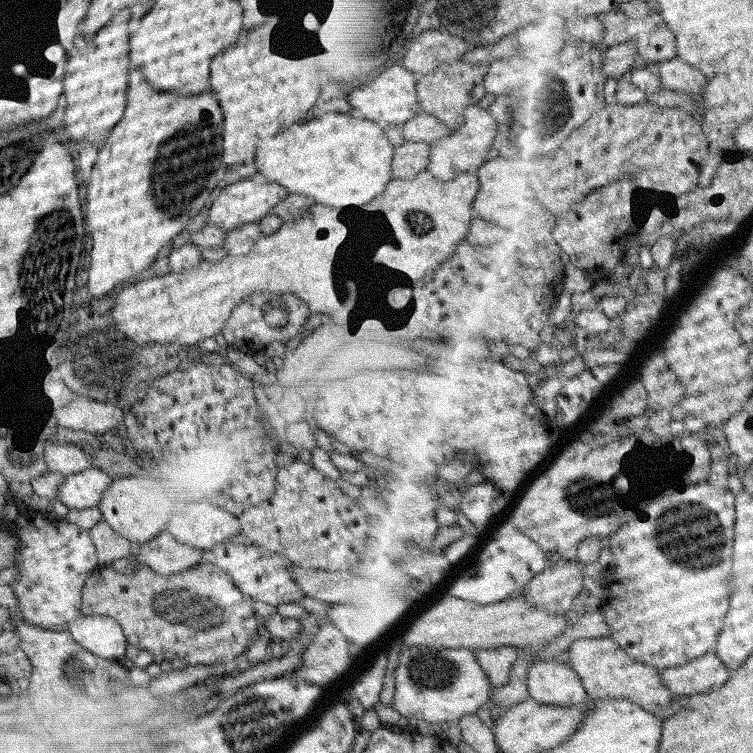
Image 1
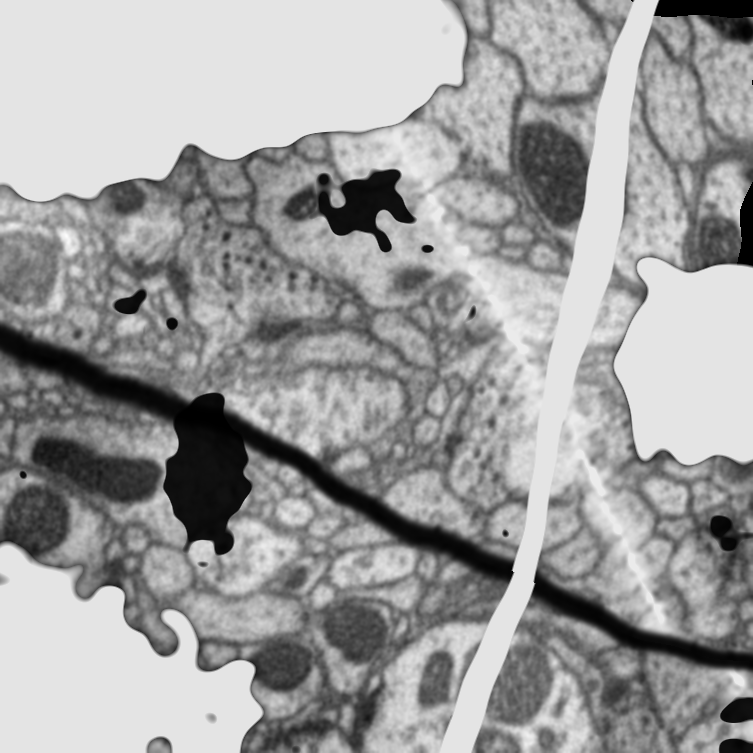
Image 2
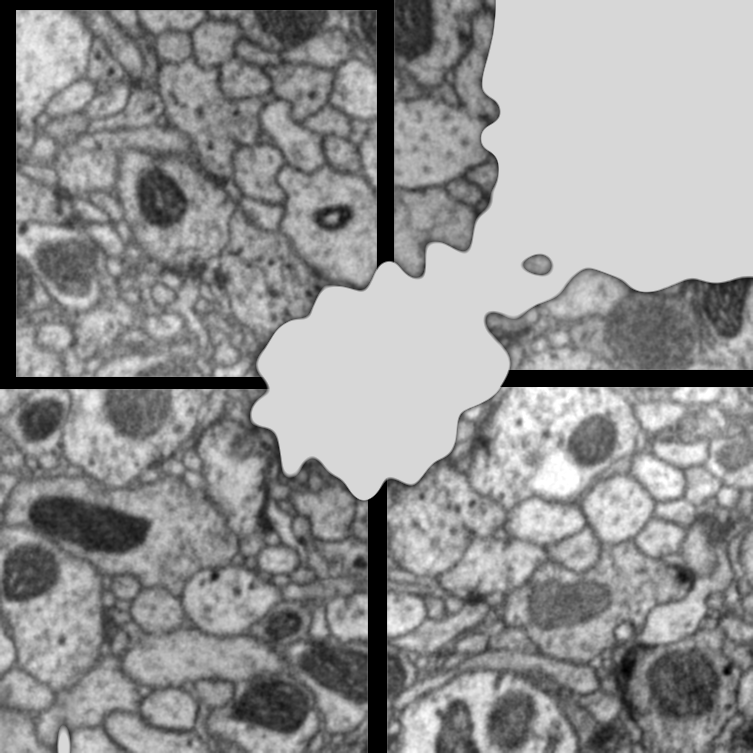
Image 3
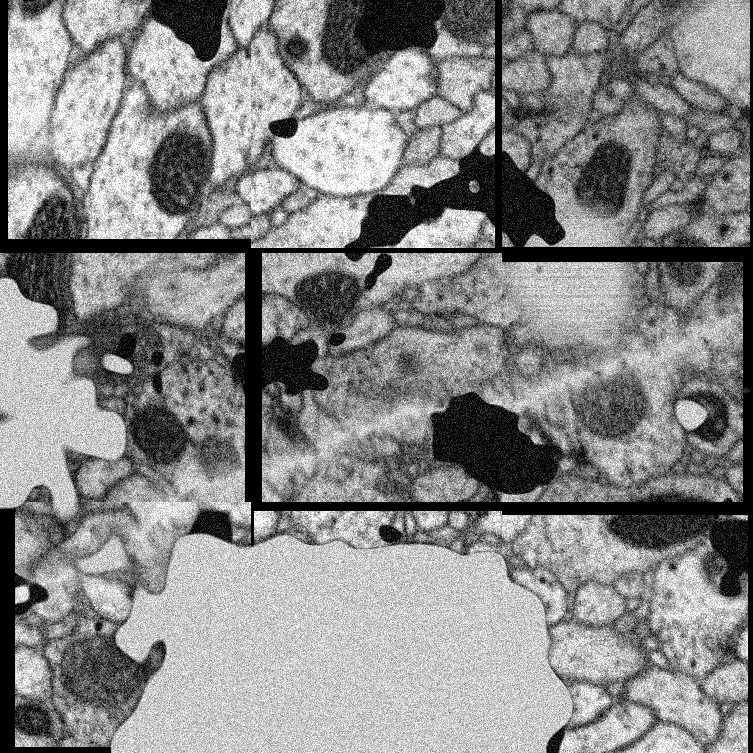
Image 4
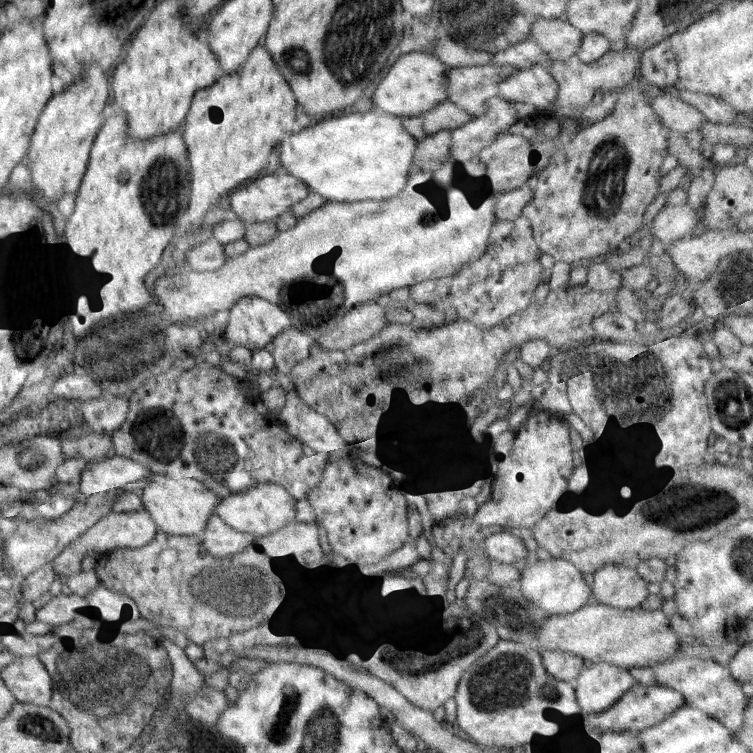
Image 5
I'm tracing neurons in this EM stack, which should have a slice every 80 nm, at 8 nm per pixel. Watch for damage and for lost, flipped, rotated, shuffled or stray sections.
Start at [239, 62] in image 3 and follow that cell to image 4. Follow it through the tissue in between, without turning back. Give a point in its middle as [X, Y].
[525, 75]

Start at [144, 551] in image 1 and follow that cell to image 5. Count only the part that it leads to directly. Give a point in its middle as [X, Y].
[221, 540]

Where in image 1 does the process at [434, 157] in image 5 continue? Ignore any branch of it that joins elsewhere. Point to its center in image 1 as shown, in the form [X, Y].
[410, 160]

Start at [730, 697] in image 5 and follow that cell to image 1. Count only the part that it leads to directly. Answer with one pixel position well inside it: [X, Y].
[609, 673]

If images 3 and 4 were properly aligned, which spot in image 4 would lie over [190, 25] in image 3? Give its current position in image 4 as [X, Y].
[566, 14]

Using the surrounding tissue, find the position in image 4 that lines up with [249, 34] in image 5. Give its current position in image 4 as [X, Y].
[251, 28]

